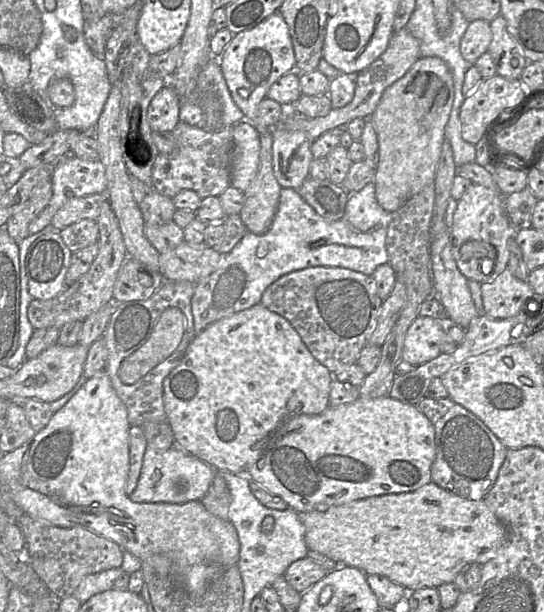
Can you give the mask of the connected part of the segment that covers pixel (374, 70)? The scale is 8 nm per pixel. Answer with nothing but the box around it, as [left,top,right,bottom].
[268,27,420,141]

